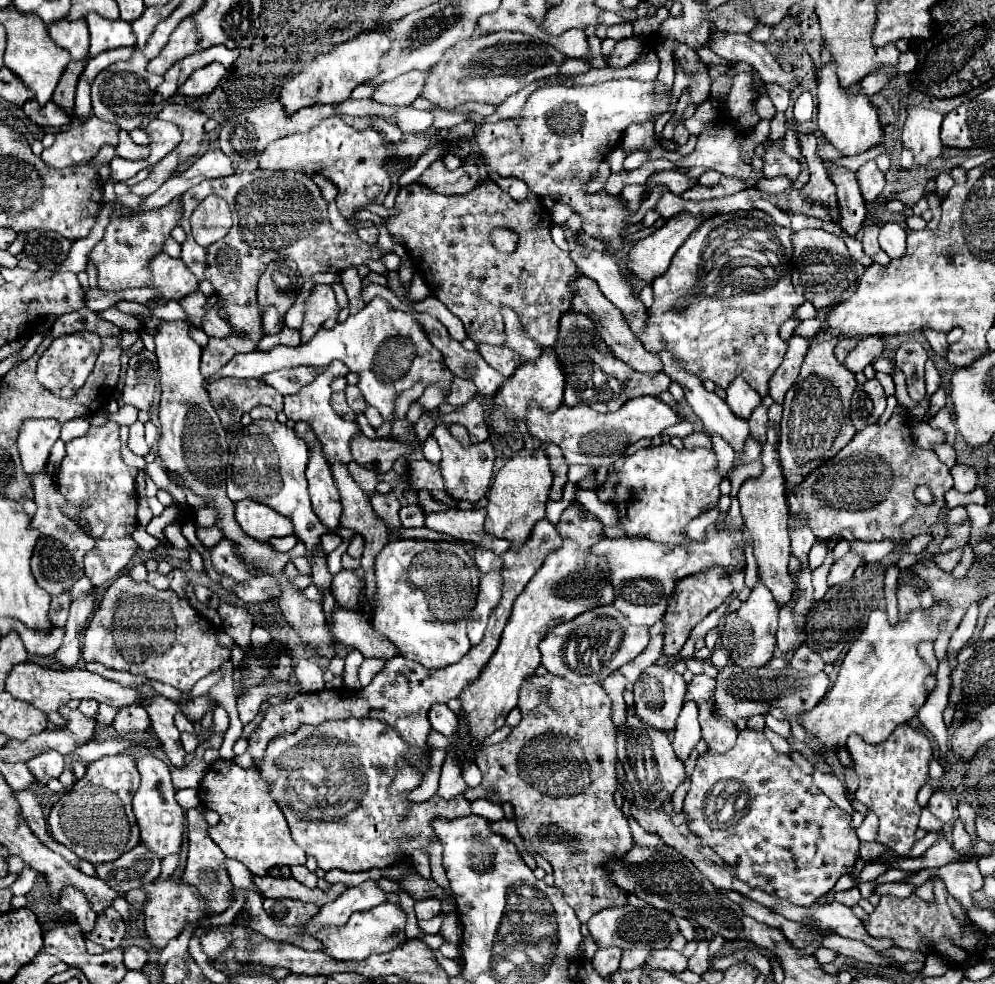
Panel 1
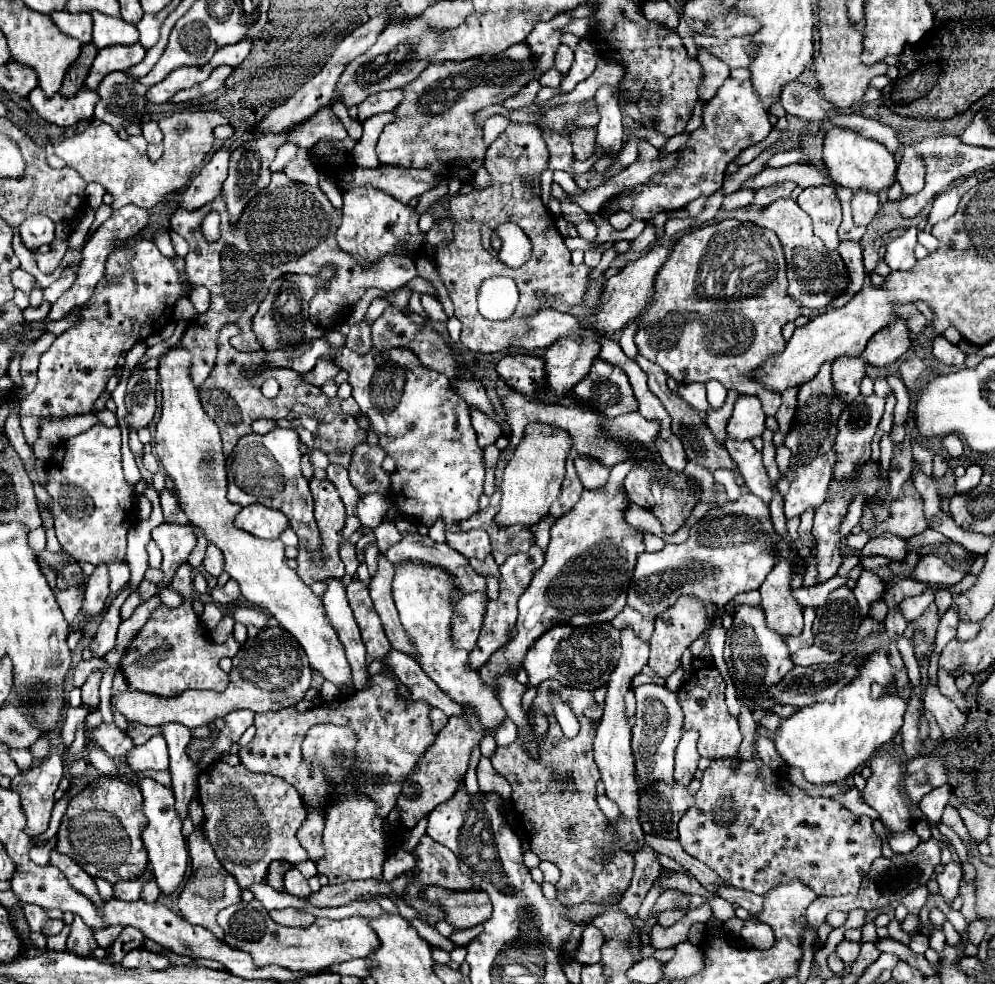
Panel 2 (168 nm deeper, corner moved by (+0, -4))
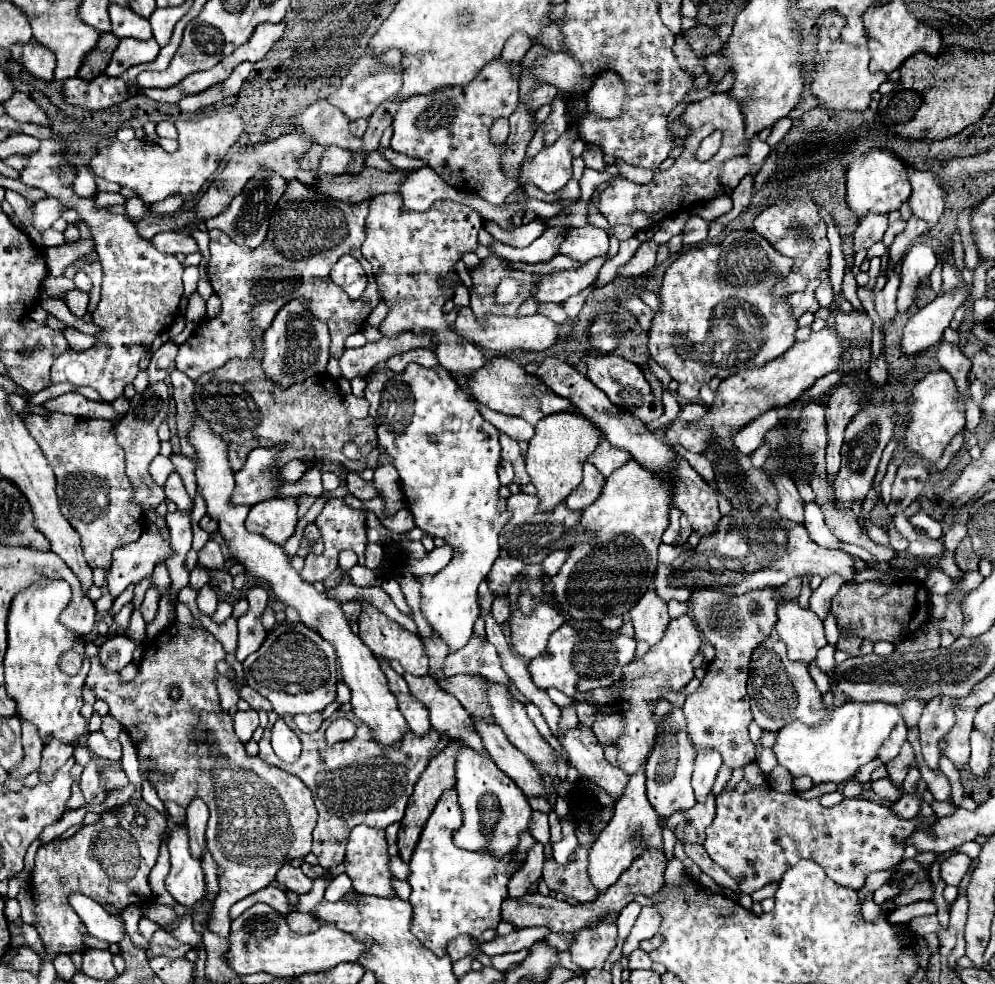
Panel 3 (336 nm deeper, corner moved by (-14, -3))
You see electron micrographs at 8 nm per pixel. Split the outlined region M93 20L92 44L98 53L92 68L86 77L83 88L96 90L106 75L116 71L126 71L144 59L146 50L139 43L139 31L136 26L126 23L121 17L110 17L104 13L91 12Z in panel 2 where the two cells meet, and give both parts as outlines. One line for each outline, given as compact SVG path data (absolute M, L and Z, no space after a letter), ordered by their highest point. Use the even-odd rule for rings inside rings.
M91 12L93 20L92 44L96 50L105 47L126 46L139 43L136 26L126 23L121 17L110 17L104 13Z
M140 43L126 46L110 46L99 49L83 88L96 90L106 75L116 71L126 71L144 59L146 50Z

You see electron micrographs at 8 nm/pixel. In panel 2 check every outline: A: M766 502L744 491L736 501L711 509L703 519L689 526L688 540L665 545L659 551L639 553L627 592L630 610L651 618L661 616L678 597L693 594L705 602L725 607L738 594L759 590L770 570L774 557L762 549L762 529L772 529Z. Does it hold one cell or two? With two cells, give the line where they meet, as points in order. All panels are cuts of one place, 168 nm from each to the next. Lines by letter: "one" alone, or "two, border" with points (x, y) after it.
A: one

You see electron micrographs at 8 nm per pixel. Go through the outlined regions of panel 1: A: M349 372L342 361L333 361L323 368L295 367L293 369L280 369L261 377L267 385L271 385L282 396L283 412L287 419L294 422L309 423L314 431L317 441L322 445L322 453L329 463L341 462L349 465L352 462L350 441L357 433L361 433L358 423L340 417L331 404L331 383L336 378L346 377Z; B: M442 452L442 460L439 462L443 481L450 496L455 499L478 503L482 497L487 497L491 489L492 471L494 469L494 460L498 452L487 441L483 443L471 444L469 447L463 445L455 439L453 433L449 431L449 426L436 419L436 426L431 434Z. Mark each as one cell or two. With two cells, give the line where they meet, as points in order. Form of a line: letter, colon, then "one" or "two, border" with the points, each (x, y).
A: two, border (323, 368), (296, 393), (285, 394), (282, 397)
B: one

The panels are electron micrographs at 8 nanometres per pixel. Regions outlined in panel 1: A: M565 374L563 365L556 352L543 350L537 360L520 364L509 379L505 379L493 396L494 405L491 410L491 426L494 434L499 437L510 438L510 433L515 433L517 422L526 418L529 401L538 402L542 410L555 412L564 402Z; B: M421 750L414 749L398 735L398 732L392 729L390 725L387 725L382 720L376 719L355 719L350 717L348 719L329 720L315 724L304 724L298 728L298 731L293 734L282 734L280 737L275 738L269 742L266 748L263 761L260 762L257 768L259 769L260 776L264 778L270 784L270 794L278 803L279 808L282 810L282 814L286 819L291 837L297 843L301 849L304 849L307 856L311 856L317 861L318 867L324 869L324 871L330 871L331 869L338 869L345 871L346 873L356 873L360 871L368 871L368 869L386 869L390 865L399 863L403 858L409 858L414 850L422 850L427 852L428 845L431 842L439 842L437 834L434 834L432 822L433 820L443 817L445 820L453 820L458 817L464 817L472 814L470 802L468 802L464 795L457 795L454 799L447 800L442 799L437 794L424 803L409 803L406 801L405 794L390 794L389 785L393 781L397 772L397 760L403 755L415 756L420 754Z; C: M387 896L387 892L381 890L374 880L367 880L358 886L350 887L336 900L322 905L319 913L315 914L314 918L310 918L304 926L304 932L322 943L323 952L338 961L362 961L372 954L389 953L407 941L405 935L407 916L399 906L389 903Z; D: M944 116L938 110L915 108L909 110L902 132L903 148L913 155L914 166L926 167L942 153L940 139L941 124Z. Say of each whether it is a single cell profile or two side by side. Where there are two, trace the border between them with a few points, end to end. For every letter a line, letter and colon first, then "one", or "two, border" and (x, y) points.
A: one
B: one
C: two, border (387, 900), (371, 908), (355, 911), (339, 926), (324, 925), (315, 937)
D: one

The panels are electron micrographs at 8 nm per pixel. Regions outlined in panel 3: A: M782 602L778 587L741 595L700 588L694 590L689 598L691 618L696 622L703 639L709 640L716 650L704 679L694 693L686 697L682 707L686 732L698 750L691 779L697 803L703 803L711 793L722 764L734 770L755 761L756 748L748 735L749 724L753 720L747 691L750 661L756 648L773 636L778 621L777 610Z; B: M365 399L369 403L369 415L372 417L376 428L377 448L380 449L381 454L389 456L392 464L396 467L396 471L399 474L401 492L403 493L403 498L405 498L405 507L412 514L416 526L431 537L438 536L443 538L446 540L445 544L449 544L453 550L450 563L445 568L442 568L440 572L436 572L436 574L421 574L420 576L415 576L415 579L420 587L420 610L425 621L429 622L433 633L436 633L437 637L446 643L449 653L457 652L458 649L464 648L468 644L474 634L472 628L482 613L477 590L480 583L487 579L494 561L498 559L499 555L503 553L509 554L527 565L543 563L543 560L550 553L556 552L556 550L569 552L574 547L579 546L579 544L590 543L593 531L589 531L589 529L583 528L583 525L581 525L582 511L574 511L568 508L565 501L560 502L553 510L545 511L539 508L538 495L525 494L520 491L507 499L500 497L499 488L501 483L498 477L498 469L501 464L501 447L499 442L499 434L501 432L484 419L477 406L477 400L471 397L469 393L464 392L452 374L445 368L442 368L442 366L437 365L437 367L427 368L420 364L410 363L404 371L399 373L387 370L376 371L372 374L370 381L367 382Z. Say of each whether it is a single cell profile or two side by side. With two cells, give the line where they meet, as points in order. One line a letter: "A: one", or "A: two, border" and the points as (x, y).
A: two, border (698, 750), (715, 750), (723, 763)
B: two, border (507, 499), (506, 506), (511, 516), (501, 527), (498, 535), (498, 547), (502, 553)

